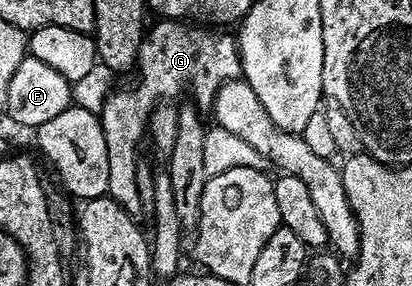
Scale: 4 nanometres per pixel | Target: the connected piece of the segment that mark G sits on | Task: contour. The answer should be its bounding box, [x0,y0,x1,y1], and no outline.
[99,18,241,218]

